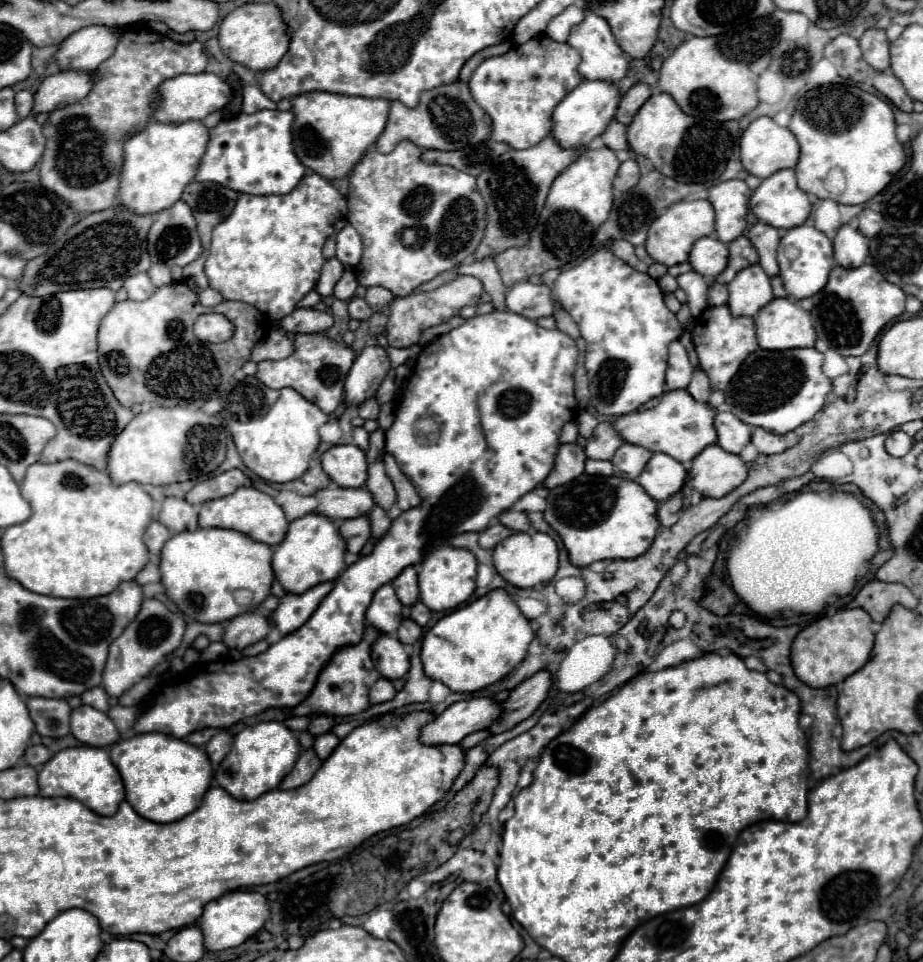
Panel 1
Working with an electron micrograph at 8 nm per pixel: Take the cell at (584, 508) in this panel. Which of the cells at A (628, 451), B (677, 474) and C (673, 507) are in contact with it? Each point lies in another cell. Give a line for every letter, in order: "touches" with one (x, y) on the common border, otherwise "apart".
A: touches (624, 478)
B: touches (646, 492)
C: touches (657, 516)

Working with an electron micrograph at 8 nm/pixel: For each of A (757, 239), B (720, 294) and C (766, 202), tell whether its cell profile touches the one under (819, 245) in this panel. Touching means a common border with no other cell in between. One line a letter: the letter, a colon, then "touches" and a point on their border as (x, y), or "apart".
A: touches (777, 253)
B: apart
C: touches (793, 227)

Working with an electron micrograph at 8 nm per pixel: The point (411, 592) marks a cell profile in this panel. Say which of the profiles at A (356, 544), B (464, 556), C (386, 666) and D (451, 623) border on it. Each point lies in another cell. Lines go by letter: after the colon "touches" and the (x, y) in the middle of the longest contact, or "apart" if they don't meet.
A: apart
B: touches (418, 586)
C: apart
D: apart

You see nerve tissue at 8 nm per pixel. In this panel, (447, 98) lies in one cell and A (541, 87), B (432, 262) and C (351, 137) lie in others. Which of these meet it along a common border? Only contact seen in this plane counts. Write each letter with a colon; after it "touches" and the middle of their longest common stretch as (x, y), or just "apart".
A: touches (480, 107)
B: touches (396, 146)
C: touches (385, 125)

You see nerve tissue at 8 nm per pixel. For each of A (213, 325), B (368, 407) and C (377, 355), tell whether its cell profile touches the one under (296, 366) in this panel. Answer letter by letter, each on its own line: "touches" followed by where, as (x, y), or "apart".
A: apart
B: apart
C: touches (346, 378)

